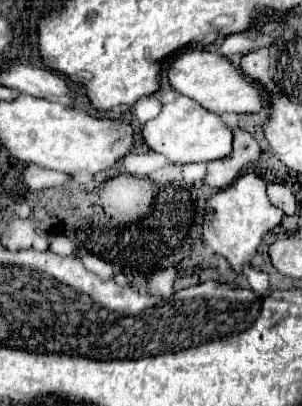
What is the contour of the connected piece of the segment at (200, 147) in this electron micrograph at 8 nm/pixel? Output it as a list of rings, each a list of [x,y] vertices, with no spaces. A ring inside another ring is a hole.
[[[180,95],[176,101],[164,103],[160,115],[142,127],[146,145],[176,163],[198,163],[216,161],[232,153],[232,129],[222,121],[218,113],[212,113],[198,105],[194,99]]]

